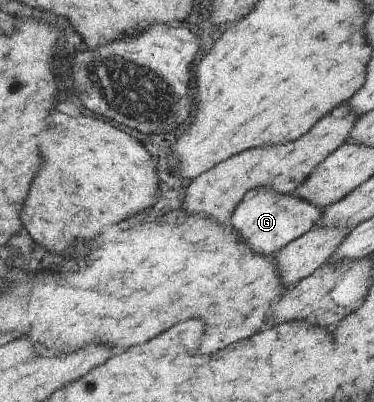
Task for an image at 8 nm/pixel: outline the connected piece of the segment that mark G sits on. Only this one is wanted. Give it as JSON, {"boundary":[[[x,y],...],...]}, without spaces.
{"boundary":[[[259,186],[245,194],[244,200],[234,209],[229,224],[239,232],[241,239],[246,241],[251,249],[263,255],[275,255],[289,242],[314,228],[322,218],[323,212],[324,208],[318,208],[314,203],[296,194],[282,194],[272,187]]]}

